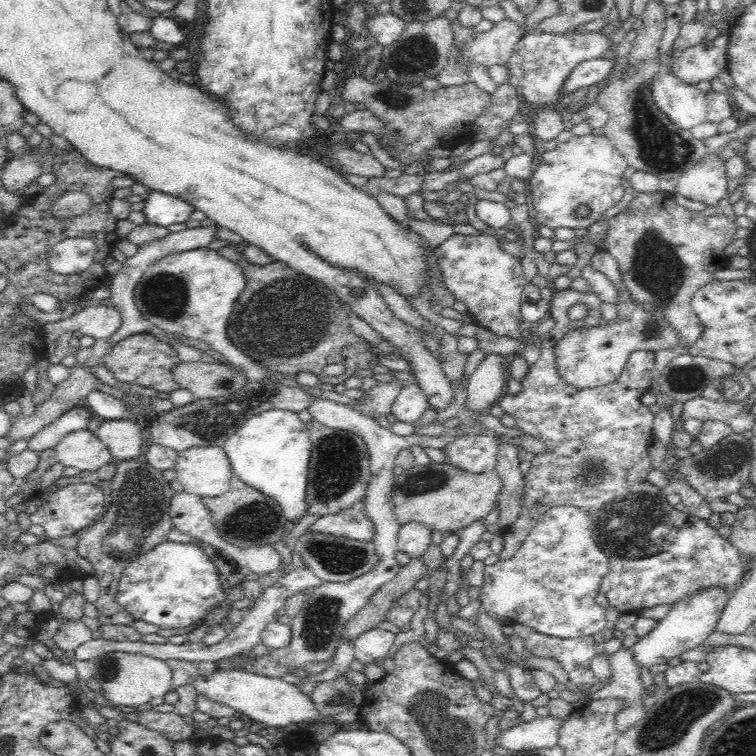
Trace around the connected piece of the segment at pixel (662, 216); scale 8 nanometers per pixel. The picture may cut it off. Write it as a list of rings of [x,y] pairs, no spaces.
[[[656,191],[653,193],[643,193],[636,192],[629,197],[629,205],[622,208],[622,210],[613,216],[607,223],[607,251],[609,254],[616,260],[619,266],[619,271],[621,274],[621,279],[625,287],[628,289],[628,292],[632,295],[632,298],[635,298],[636,302],[639,302],[646,310],[652,310],[652,308],[656,310],[661,310],[664,318],[679,332],[681,347],[678,345],[676,348],[670,350],[661,350],[655,354],[655,365],[652,372],[652,382],[656,383],[659,379],[659,376],[662,374],[663,370],[668,366],[668,363],[677,356],[686,353],[686,346],[690,346],[690,344],[694,344],[702,333],[705,330],[705,326],[700,322],[700,319],[695,315],[694,309],[691,307],[691,300],[695,297],[696,292],[702,289],[703,286],[710,285],[712,281],[715,280],[715,272],[722,270],[723,267],[729,266],[730,258],[726,257],[725,250],[726,247],[730,244],[732,245],[734,240],[734,234],[736,232],[736,225],[734,222],[725,217],[721,212],[716,215],[704,216],[698,211],[693,211],[687,209],[684,206],[681,206],[676,202],[675,198],[676,193],[667,192],[667,191]]]

